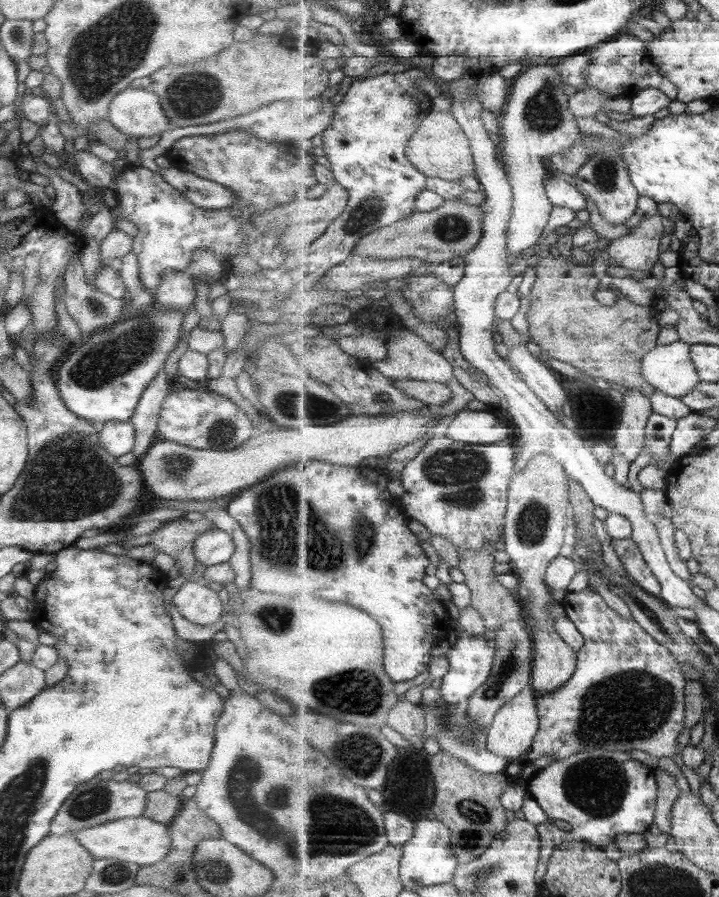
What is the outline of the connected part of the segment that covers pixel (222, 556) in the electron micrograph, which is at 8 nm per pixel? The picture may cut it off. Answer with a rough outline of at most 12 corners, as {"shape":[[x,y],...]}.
{"shape":[[212,526],[197,536],[193,556],[205,567],[225,562],[232,538]]}

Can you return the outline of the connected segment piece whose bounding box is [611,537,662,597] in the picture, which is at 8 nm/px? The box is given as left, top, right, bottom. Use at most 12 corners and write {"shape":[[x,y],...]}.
{"shape":[[632,537],[611,544],[629,578],[659,597],[662,585]]}

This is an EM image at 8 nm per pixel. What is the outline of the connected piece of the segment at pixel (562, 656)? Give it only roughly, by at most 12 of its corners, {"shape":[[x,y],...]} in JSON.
{"shape":[[550,608],[531,628],[531,683],[539,694],[565,686],[578,669],[578,651],[559,634],[566,612]]}

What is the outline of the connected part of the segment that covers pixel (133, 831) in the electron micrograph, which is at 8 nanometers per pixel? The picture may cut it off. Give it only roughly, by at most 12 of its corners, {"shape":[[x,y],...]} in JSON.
{"shape":[[142,815],[69,833],[94,860],[155,864],[167,826]]}

